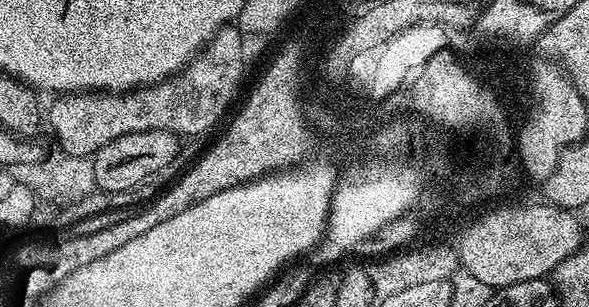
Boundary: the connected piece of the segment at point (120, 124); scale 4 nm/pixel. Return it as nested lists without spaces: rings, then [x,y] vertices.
[[[240,27],[220,28],[195,59],[176,76],[128,96],[84,92],[61,94],[47,108],[47,124],[57,135],[60,151],[69,157],[92,158],[97,151],[124,136],[140,132],[172,132],[178,138],[201,136],[221,120],[229,103],[239,95],[234,85],[241,69]]]

